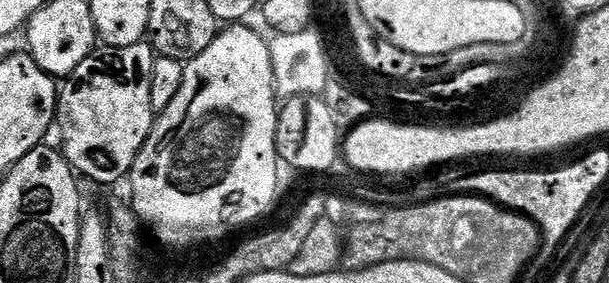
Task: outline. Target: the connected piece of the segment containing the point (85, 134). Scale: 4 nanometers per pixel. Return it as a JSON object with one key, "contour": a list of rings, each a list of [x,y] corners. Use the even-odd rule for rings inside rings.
{"contour":[[[148,41],[125,47],[101,46],[68,76],[59,92],[58,103],[62,108],[62,123],[64,119],[62,154],[73,172],[81,176],[84,174],[94,182],[105,185],[114,184],[119,178],[130,175],[134,161],[152,131],[154,112],[150,105],[150,81],[154,77],[156,58],[158,56]]]}

